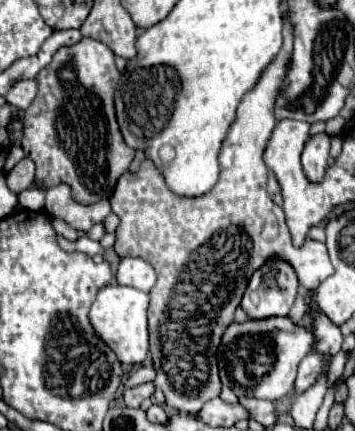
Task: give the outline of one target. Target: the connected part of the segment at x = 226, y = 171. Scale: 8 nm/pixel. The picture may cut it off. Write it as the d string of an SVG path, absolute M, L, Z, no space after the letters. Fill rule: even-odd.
M283 16L283 46L275 60L263 70L263 76L257 80L255 88L251 88L237 108L237 118L231 124L227 138L223 140L223 148L219 154L221 174L211 192L199 198L181 198L175 196L163 182L161 172L153 166L151 160L143 160L137 174L125 172L117 188L111 196L111 208L119 216L119 224L115 234L115 254L119 258L137 256L147 260L157 272L157 284L149 292L149 350L153 358L155 388L163 390L165 404L183 410L183 412L199 412L207 400L213 400L221 394L221 380L217 368L217 350L227 324L233 322L233 314L241 304L245 286L255 270L259 270L267 260L279 258L293 266L299 276L299 284L307 290L315 290L327 276L333 274L333 266L329 262L329 254L325 244L307 240L303 248L295 248L291 242L291 234L287 232L285 214L281 206L277 206L267 194L267 166L263 162L263 150L269 142L269 136L277 124L273 116L275 96L283 90L283 80L287 76L287 68L291 64L295 30L289 16Z

